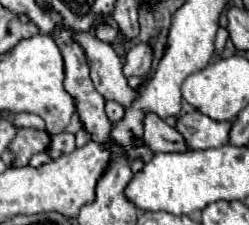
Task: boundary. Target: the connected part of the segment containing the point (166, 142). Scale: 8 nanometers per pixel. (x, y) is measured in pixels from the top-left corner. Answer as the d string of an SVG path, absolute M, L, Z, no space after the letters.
M146 116L144 118L144 142L154 152L186 152L188 146L182 138L182 134L168 126L164 120L158 116Z

